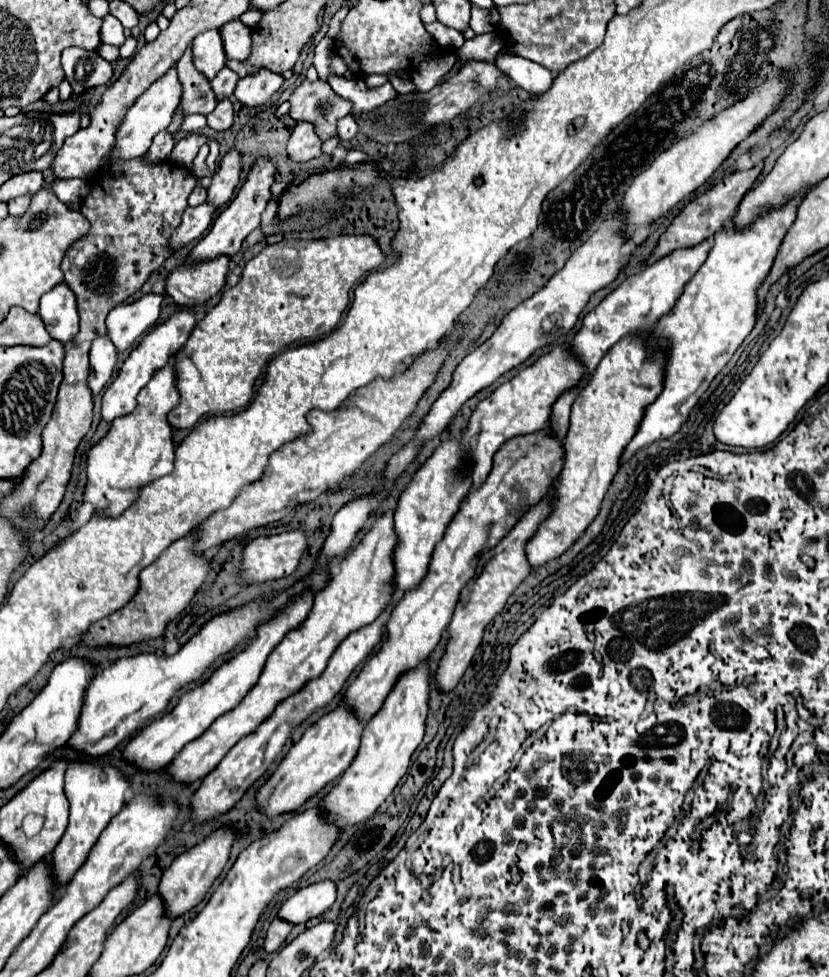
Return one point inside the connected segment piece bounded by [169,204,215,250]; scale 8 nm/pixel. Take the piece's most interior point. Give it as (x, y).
(196, 221)

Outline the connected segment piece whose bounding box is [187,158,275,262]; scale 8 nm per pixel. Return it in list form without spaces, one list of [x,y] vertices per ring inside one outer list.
[[[257,158],[257,162],[251,166],[249,176],[245,180],[245,184],[241,186],[241,190],[237,192],[237,196],[221,210],[221,214],[215,218],[209,234],[197,242],[197,246],[191,250],[187,260],[189,262],[201,262],[201,260],[211,260],[213,256],[219,256],[219,254],[227,254],[227,256],[237,254],[243,240],[261,224],[261,212],[265,210],[265,206],[271,198],[269,188],[273,184],[273,180],[275,180],[273,162],[267,158]]]

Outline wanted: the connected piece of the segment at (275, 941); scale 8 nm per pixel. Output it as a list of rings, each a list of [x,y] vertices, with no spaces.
[[[275,918],[275,920],[271,920],[271,924],[269,924],[269,930],[267,930],[267,934],[265,934],[265,942],[263,942],[263,950],[265,952],[275,952],[283,942],[285,942],[285,938],[287,938],[287,934],[291,932],[291,924],[289,922],[285,922],[285,920],[279,920],[279,918]]]

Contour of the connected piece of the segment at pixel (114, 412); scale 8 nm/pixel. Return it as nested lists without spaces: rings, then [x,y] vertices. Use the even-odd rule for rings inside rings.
[[[177,310],[169,320],[165,320],[163,324],[157,324],[141,342],[139,346],[129,354],[129,358],[123,362],[119,376],[109,384],[109,388],[103,394],[103,420],[113,422],[117,416],[125,416],[131,414],[137,406],[137,394],[147,386],[147,382],[153,378],[153,374],[163,368],[171,356],[175,356],[183,344],[187,342],[187,338],[191,336],[195,328],[195,312],[193,310]]]

